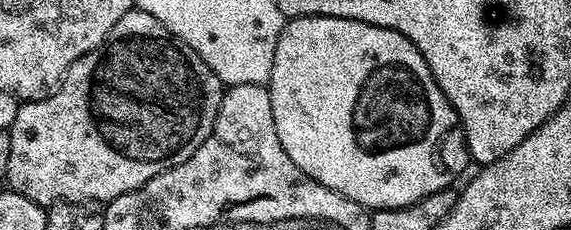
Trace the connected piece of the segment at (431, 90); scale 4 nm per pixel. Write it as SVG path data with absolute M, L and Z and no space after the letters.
M337 16L292 18L284 25L277 40L277 52L273 52L273 72L269 89L273 100L273 124L277 124L277 137L281 139L281 148L289 152L289 160L293 160L293 164L297 164L301 172L325 184L325 188L361 204L364 208L377 211L408 206L433 192L448 189L452 185L451 181L469 166L467 141L457 112L449 104L441 88L437 88L437 80L433 80L433 72L429 72L429 64L425 64L421 52L417 52L415 45L396 30L365 24L361 20L345 20Z

